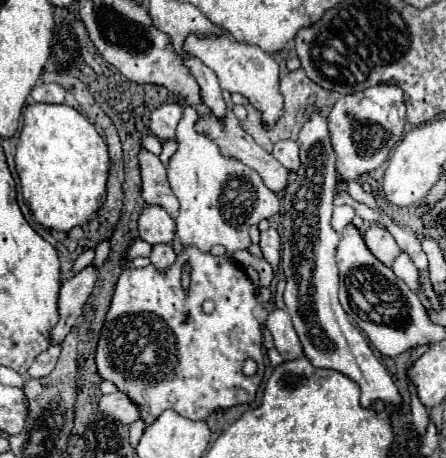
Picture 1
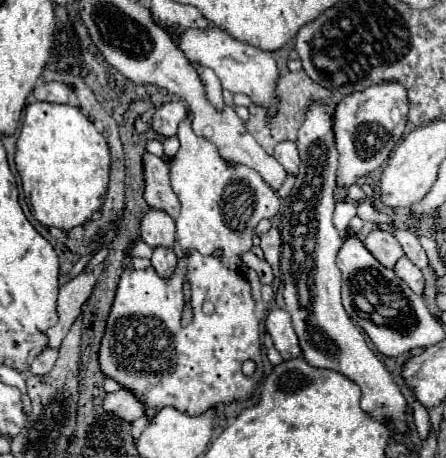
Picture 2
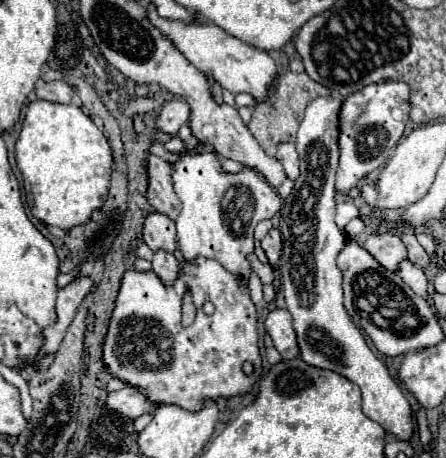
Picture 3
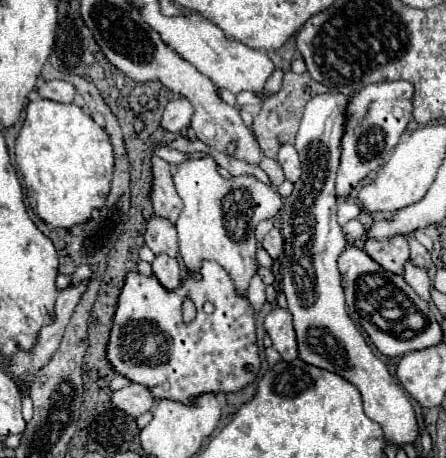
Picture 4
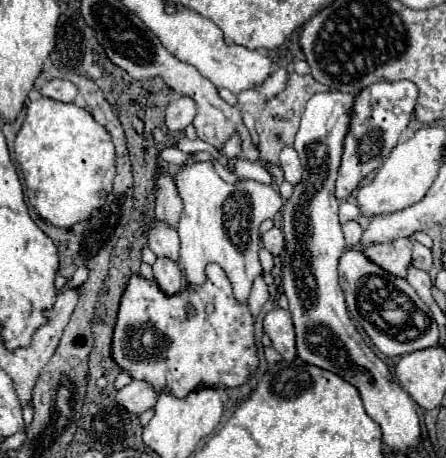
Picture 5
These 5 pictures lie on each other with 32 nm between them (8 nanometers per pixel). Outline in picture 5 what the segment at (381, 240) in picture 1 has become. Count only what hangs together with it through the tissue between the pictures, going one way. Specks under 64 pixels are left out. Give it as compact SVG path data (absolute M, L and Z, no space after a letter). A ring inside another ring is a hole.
M400 238L388 244L376 244L376 248L368 248L364 256L378 264L380 268L384 268L386 272L406 278L406 270L412 260L412 240Z

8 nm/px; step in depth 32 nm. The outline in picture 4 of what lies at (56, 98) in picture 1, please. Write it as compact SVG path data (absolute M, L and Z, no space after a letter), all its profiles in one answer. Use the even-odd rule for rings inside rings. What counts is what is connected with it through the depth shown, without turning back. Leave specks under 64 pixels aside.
M50 80L38 88L38 94L56 102L72 102L76 96L76 88L66 80Z

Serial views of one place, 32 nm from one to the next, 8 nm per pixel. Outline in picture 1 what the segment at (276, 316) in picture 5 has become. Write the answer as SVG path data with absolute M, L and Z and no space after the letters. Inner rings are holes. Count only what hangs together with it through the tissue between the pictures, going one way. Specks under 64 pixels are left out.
M274 308L268 314L266 328L270 330L270 334L274 338L274 346L282 354L284 360L296 360L304 354L302 348L300 348L300 340L296 336L296 330L292 326L292 320L290 320L286 310Z

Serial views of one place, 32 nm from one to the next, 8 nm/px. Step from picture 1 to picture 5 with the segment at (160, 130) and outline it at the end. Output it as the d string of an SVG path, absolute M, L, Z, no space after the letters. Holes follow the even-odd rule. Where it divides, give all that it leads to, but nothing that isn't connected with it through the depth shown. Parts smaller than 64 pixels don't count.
M180 96L166 108L166 126L170 130L184 130L196 116L196 104L190 96Z

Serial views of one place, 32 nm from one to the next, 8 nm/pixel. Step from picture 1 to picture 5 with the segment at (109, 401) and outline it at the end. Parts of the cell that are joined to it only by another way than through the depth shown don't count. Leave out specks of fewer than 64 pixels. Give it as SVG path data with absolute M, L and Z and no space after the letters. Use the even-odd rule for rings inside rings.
M134 380L132 384L118 390L116 400L120 400L120 404L124 404L124 408L128 408L130 412L142 414L156 404L158 394L156 394L156 388L150 382Z

